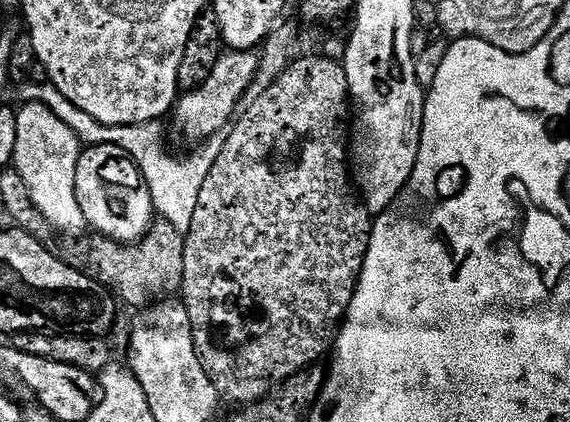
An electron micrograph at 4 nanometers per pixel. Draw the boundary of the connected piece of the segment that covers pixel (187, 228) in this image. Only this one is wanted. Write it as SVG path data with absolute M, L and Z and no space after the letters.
M26 84L24 86L25 98L29 103L46 105L71 131L77 133L77 138L86 146L91 145L113 145L121 147L127 151L132 160L139 166L147 183L149 194L151 195L154 212L158 214L160 220L171 223L175 231L187 234L191 231L191 219L195 216L196 204L199 203L199 194L202 191L204 180L215 165L215 161L226 141L229 132L226 128L220 129L203 144L196 146L196 149L189 159L177 159L170 155L165 149L163 141L163 126L161 121L149 121L147 124L111 126L99 123L98 120L91 119L87 111L79 111L75 103L71 103L54 85L46 84Z

